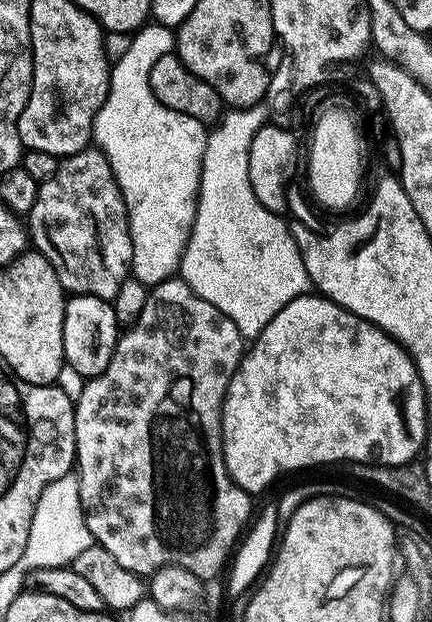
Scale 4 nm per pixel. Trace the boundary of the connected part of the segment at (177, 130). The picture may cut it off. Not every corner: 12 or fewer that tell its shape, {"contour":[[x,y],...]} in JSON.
{"contour":[[137,29],[92,125],[128,212],[131,276],[177,276],[196,218],[205,122],[166,107]]}

